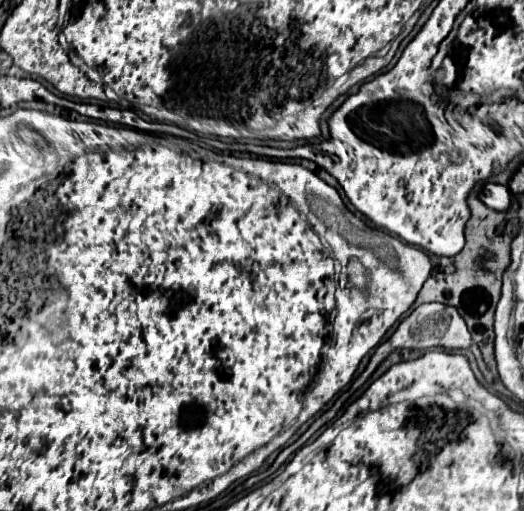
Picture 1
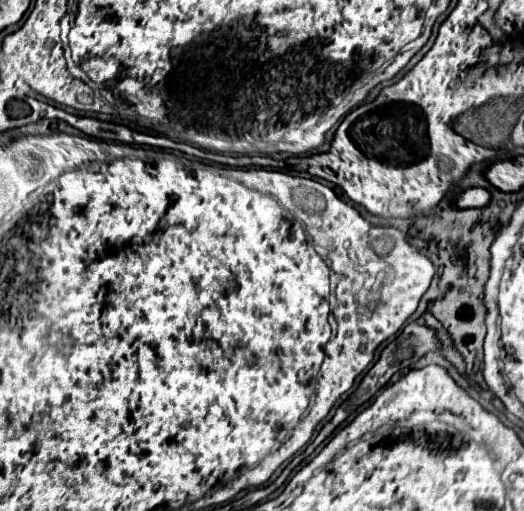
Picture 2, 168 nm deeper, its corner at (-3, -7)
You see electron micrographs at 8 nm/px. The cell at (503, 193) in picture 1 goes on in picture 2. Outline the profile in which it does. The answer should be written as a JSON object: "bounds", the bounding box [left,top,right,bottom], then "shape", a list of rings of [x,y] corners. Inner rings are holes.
{"bounds":[457,187,491,209],"shape":[[[471,187],[471,189],[465,189],[457,199],[457,207],[461,209],[467,209],[467,207],[487,207],[491,201],[491,193],[487,189],[481,189],[481,187]]]}

